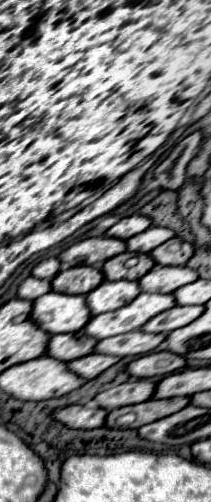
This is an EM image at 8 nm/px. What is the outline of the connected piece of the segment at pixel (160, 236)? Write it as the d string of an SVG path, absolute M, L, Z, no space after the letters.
M149 227L143 233L127 239L127 251L137 251L137 253L151 253L157 245L169 241L175 233L165 227Z

